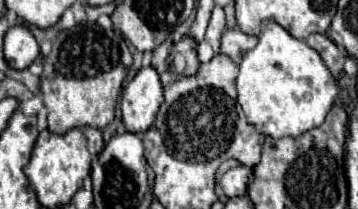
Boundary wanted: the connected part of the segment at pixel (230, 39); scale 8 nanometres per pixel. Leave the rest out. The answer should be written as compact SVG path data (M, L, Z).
M230 28L222 34L222 52L226 56L230 56L236 64L240 64L240 60L244 58L244 54L248 50L252 50L258 44L256 36L248 36L238 28Z

